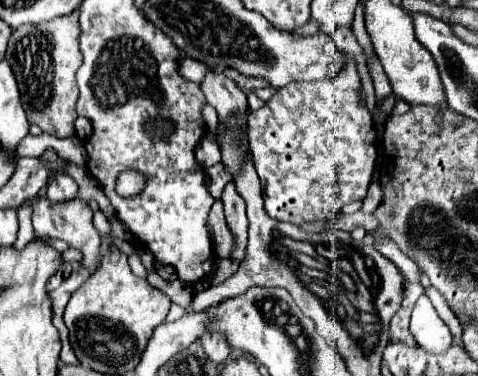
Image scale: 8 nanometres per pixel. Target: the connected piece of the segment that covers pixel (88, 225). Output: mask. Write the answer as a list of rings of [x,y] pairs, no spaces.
[[[32,197],[26,199],[26,203],[32,207],[32,225],[38,237],[52,237],[52,239],[66,241],[70,247],[80,249],[84,253],[82,259],[84,267],[96,267],[100,255],[100,235],[92,225],[92,209],[88,207],[86,201],[76,197],[72,201],[50,203],[48,197]]]

